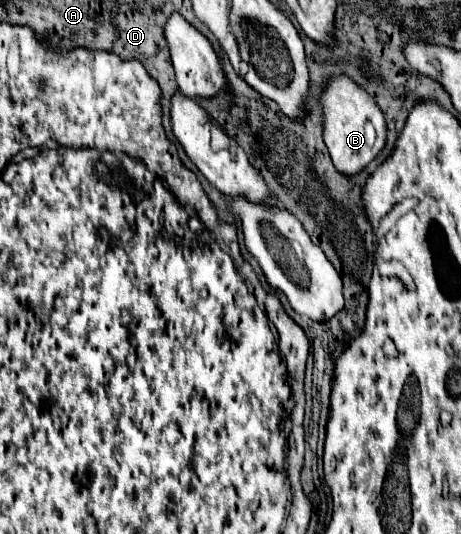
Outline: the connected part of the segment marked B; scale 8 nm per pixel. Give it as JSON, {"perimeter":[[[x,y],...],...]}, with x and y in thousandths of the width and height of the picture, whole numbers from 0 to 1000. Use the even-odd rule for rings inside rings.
{"perimeter":[[[755,144],[716,148],[698,178],[703,264],[733,324],[777,328],[837,272],[837,227],[811,185]]]}

